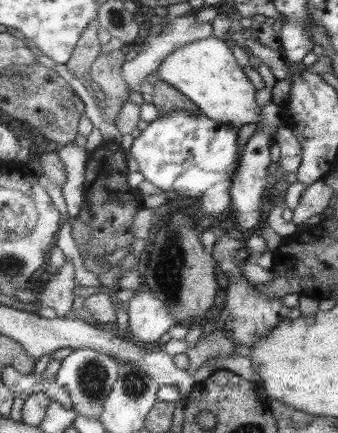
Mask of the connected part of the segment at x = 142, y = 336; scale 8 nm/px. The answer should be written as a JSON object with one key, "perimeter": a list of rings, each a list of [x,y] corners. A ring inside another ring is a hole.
{"perimeter":[[[143,287],[137,289],[126,302],[125,311],[128,315],[126,329],[132,334],[131,338],[146,347],[150,347],[168,331],[169,327],[176,324],[168,315],[164,303]]]}

